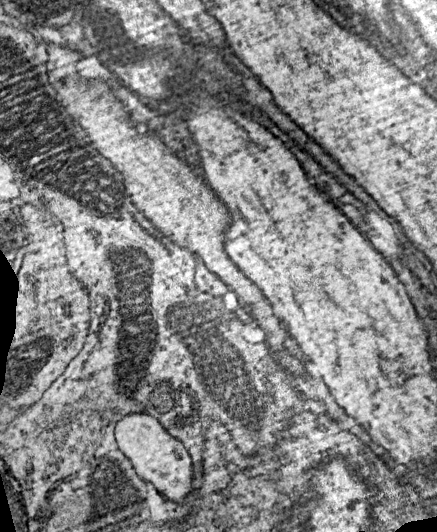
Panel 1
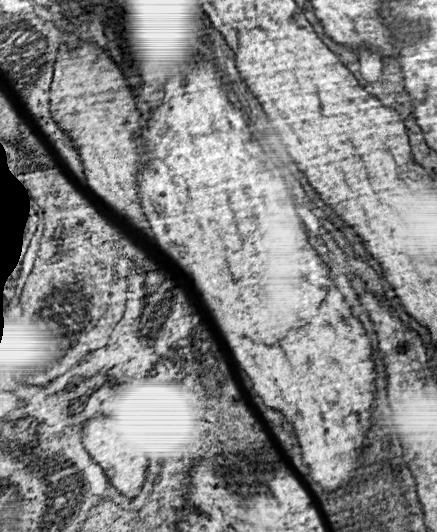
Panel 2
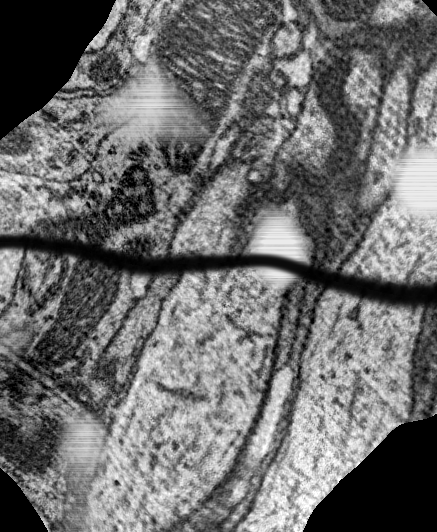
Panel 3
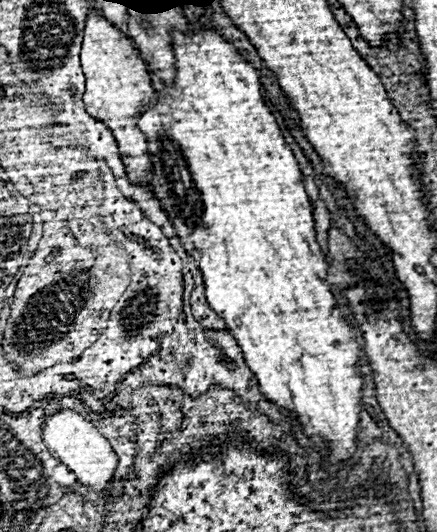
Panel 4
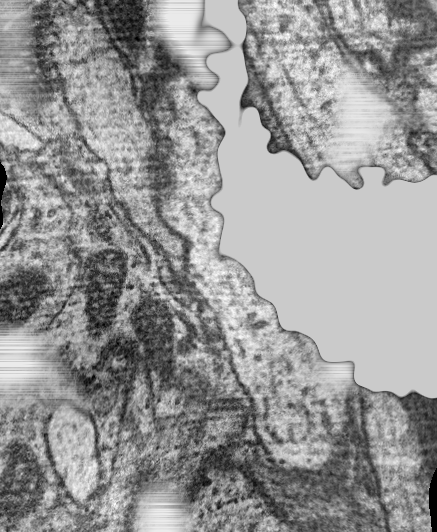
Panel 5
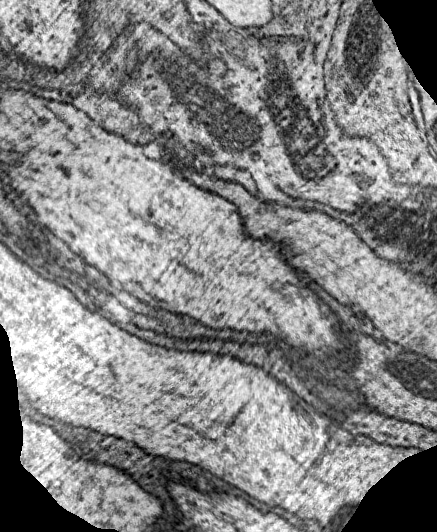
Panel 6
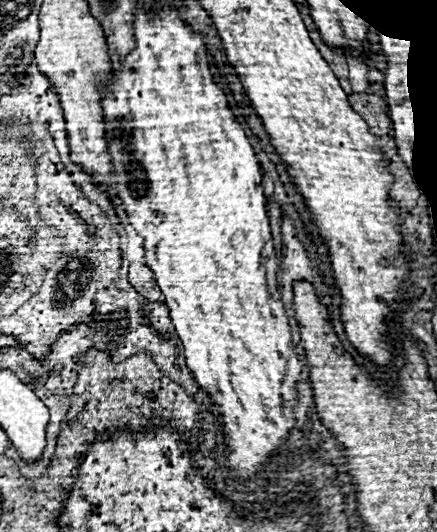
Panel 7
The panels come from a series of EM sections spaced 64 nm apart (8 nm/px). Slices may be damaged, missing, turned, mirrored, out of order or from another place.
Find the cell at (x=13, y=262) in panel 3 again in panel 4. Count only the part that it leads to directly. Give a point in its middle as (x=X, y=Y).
(x=69, y=437)

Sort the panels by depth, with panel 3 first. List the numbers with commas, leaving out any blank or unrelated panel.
3, 1, 6, 5, 2, 7, 4

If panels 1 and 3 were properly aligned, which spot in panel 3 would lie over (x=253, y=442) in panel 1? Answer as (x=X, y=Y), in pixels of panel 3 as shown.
(x=44, y=357)

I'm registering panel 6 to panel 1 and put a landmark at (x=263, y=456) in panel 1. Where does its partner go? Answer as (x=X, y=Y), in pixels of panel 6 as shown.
(x=118, y=20)

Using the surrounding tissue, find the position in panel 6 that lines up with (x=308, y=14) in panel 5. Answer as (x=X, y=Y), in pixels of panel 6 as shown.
(x=309, y=503)

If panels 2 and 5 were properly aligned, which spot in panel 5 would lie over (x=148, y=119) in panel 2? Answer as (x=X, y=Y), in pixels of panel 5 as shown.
(x=139, y=79)

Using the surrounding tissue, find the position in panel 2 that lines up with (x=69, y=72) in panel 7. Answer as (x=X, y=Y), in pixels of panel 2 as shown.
(x=89, y=112)

